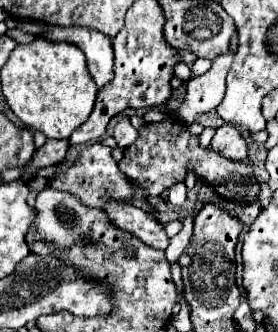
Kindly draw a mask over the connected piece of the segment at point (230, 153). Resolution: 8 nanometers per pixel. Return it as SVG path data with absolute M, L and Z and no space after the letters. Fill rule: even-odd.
M222 124L220 128L216 128L216 134L212 138L212 148L230 158L230 160L246 160L248 158L248 146L250 146L250 138L244 138L242 132L232 126L232 124Z

